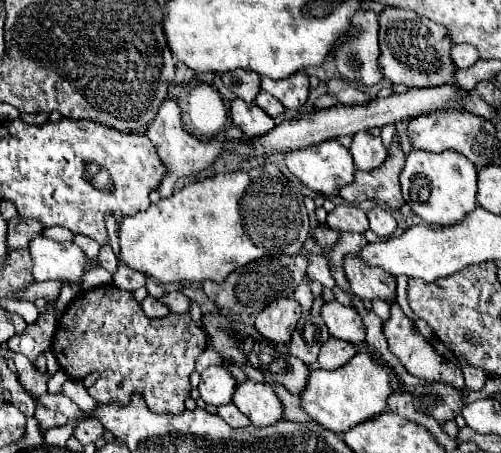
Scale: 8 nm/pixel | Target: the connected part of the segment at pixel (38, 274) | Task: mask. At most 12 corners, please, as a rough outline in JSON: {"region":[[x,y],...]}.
{"region":[[37,236],[33,280],[79,282],[87,258],[75,242]]}

